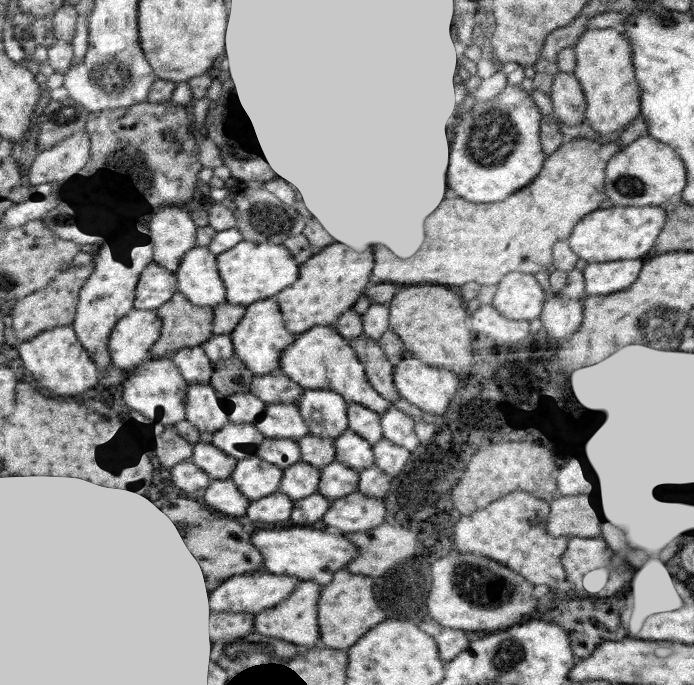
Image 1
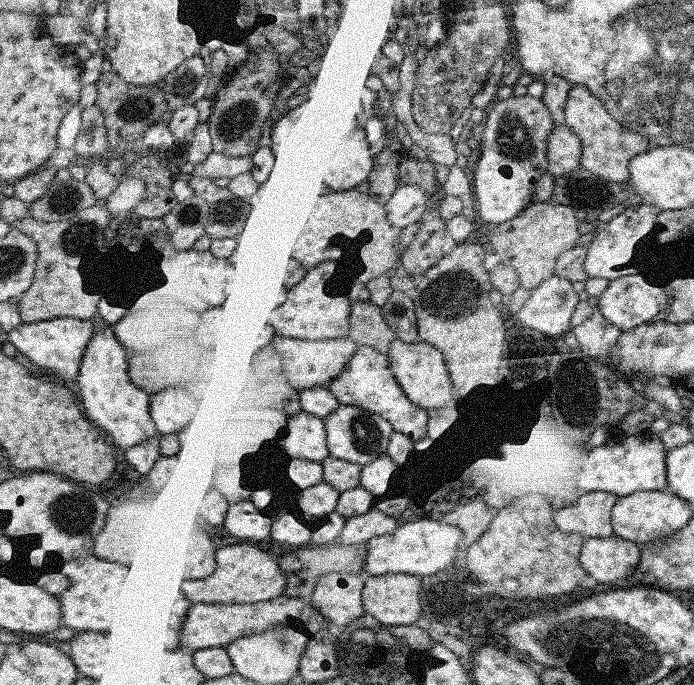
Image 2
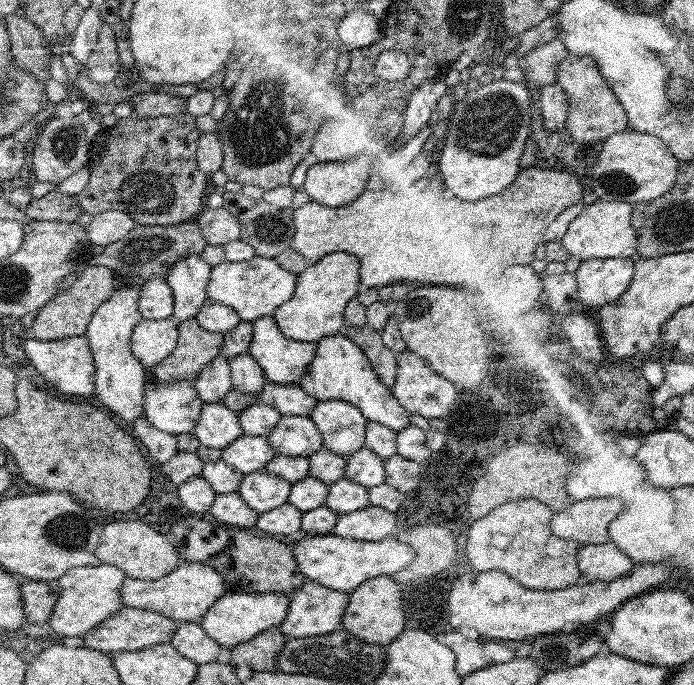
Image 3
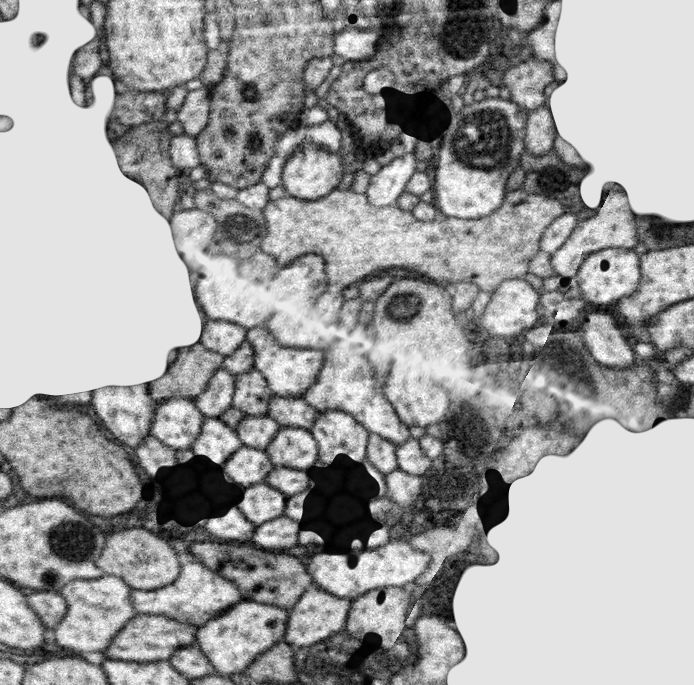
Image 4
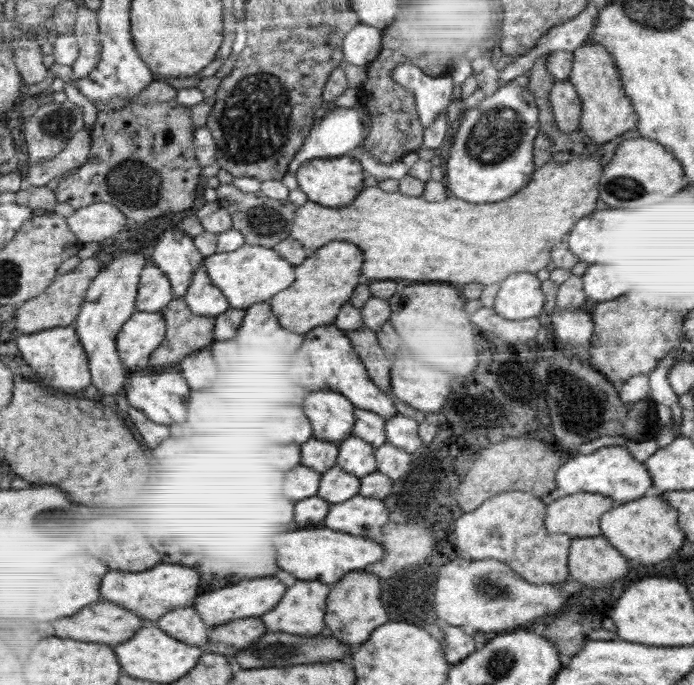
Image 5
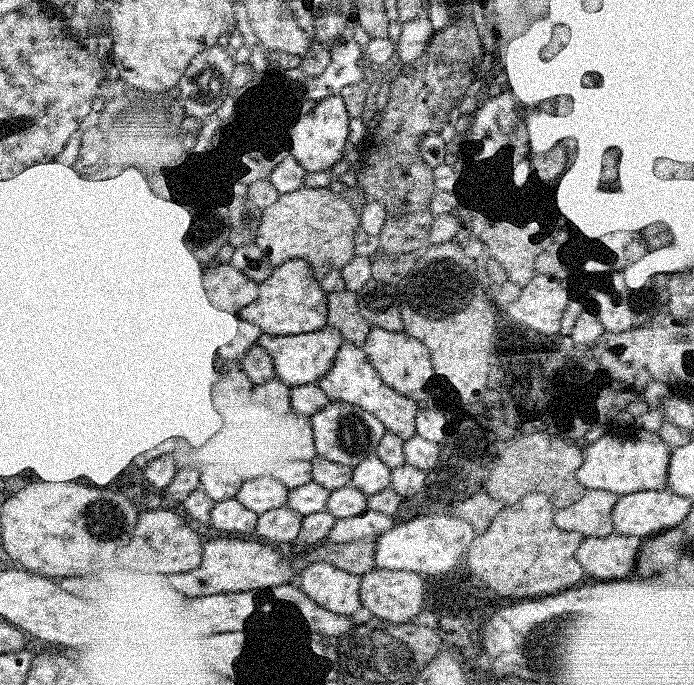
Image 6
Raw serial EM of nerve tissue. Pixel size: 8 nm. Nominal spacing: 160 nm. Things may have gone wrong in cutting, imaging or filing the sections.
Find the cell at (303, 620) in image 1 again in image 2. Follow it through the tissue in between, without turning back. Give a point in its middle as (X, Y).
(340, 597)

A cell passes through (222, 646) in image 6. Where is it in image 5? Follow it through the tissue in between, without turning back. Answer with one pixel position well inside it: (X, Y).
(249, 598)

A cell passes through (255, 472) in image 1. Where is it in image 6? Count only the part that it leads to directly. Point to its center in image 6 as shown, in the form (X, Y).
(261, 494)

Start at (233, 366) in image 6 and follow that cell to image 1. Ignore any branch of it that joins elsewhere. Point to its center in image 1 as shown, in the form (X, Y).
(193, 362)

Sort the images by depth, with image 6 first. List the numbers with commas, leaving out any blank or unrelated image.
6, 2, 4, 3, 5, 1

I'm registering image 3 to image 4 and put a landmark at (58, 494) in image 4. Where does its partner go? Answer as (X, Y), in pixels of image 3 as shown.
(62, 484)

